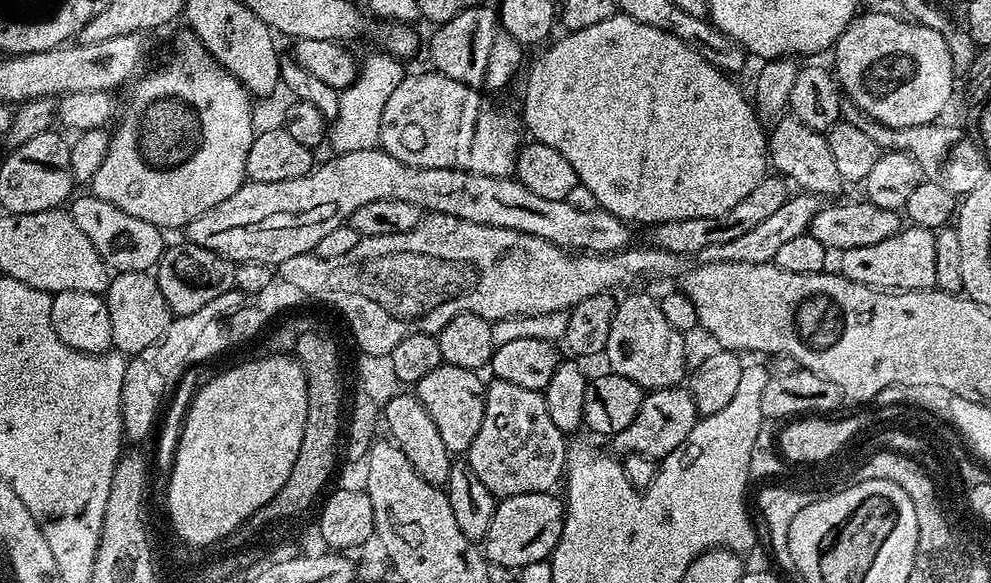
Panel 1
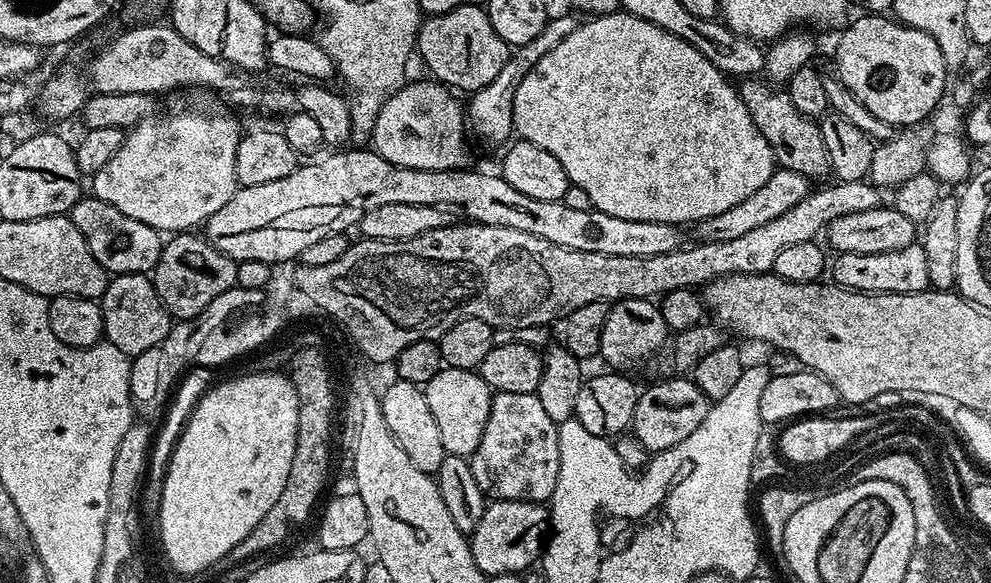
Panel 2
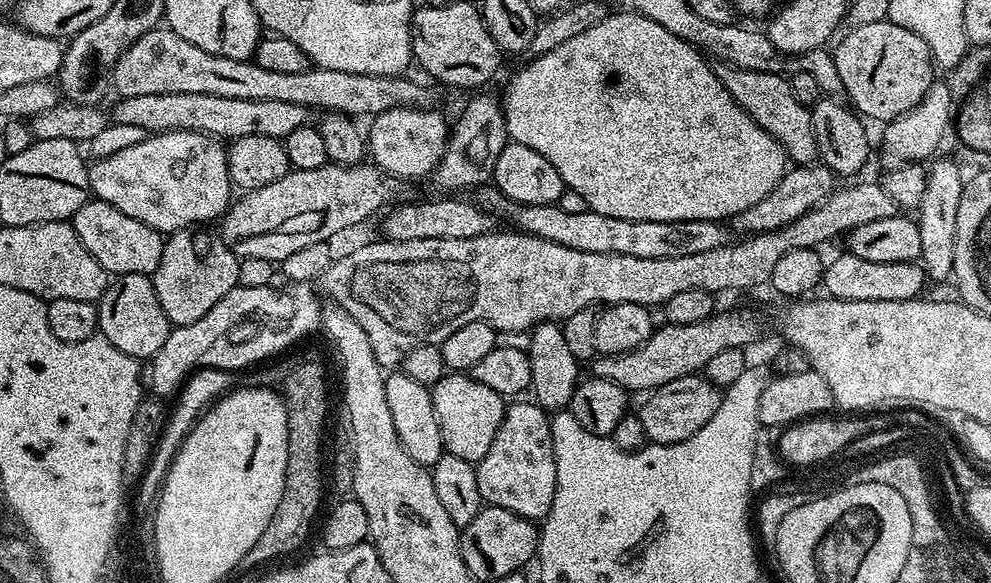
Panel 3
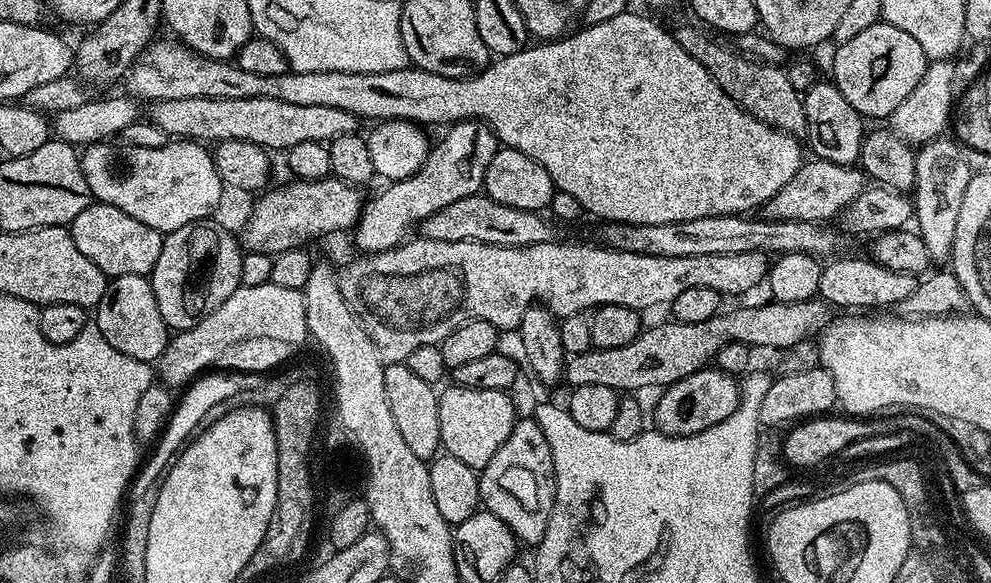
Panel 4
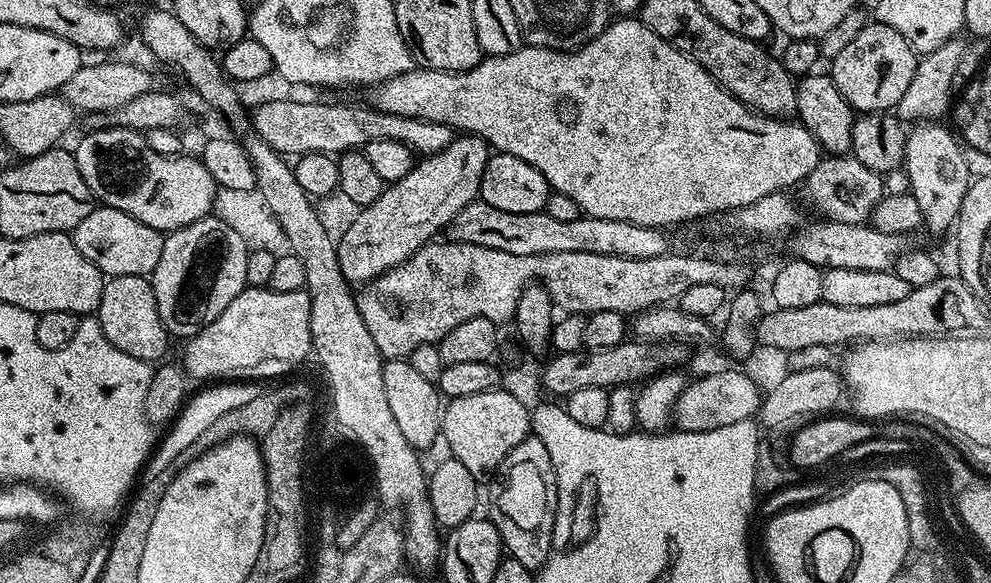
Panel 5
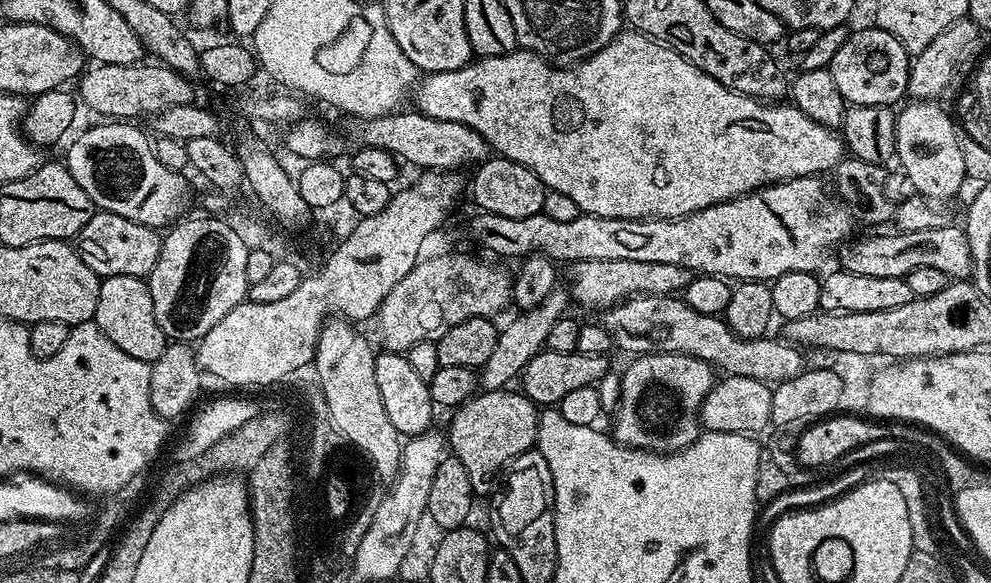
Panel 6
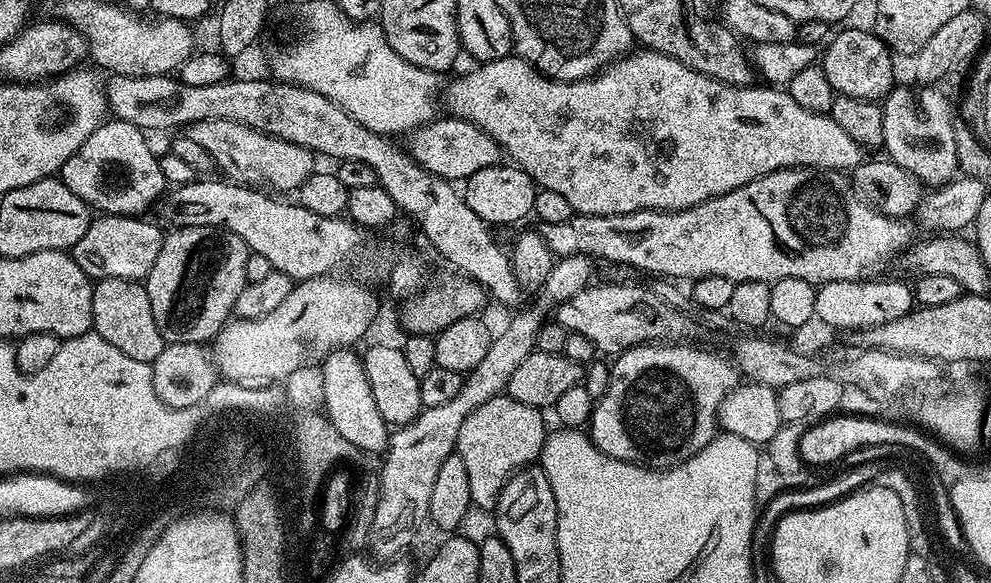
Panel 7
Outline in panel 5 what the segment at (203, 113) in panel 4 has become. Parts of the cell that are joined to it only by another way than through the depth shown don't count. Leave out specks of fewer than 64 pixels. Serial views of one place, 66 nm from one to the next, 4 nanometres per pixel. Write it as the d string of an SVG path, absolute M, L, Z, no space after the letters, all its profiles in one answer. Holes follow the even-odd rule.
M268 100L260 104L250 112L250 128L255 135L266 142L274 151L279 152L285 158L299 158L306 154L343 154L353 150L363 149L370 142L382 142L383 140L397 140L399 144L411 148L413 153L421 157L433 156L442 151L454 139L454 129L438 122L426 122L409 116L399 116L389 112L379 112L375 106L363 108L360 104L311 104L304 100Z

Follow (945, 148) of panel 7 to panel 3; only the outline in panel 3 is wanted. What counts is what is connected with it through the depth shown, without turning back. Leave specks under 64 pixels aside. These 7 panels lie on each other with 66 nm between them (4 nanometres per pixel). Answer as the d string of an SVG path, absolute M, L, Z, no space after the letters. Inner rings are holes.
M952 160L931 161L927 169L925 193L918 207L918 223L922 234L922 254L919 263L929 281L953 279L954 246L956 245L956 227L958 226L958 202L964 193L966 176Z

